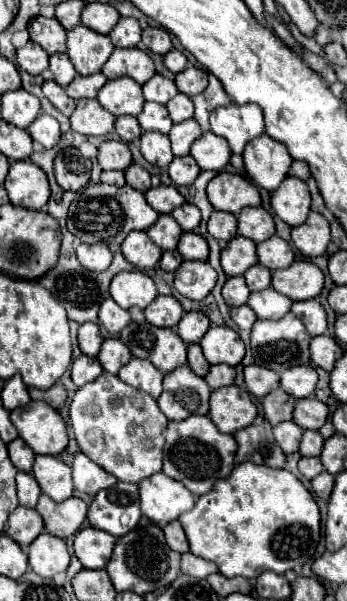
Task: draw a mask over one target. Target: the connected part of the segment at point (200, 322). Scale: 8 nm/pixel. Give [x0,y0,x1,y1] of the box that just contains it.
[176,312,210,344]

